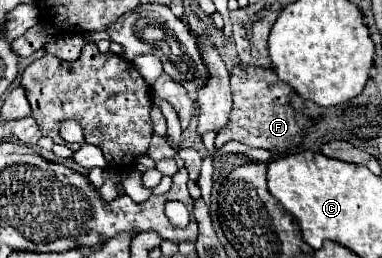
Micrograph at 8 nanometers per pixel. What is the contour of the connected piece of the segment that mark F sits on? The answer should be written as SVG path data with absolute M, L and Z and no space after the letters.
M237 64L237 68L233 68L231 74L231 90L233 90L233 110L227 126L221 132L217 132L215 148L221 148L229 140L237 140L251 148L283 152L289 148L297 148L307 128L311 128L313 124L311 116L299 114L289 106L293 88L277 80L277 74L271 68Z

